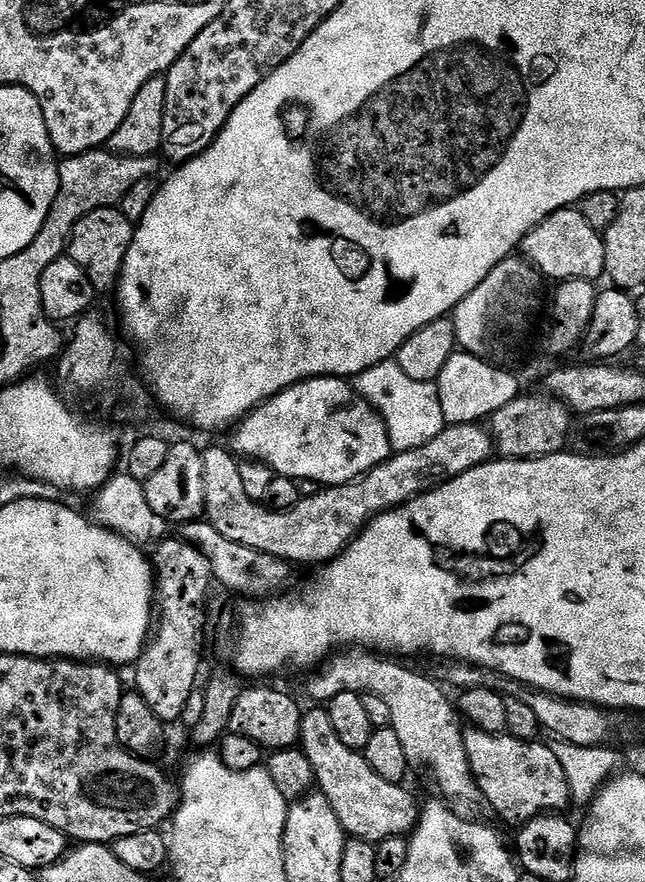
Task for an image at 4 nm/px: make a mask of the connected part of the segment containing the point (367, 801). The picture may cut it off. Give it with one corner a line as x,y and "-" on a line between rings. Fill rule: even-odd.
312,707
316,708
309,711
307,709
303,713
298,747
306,754
306,758
310,758
310,766
314,766
316,775
316,788
327,798
330,806
334,806
334,814
338,814
338,822
342,822
344,833
353,840
365,840
374,845
381,844
386,838
407,837
416,827
416,822
420,818
418,803
416,804
415,798
407,792
407,787
404,784
386,782
386,778
378,778
378,774
374,774
370,762
366,762
364,753
350,750
350,746
345,746
338,738
338,734
334,734
334,725
330,722
327,707

